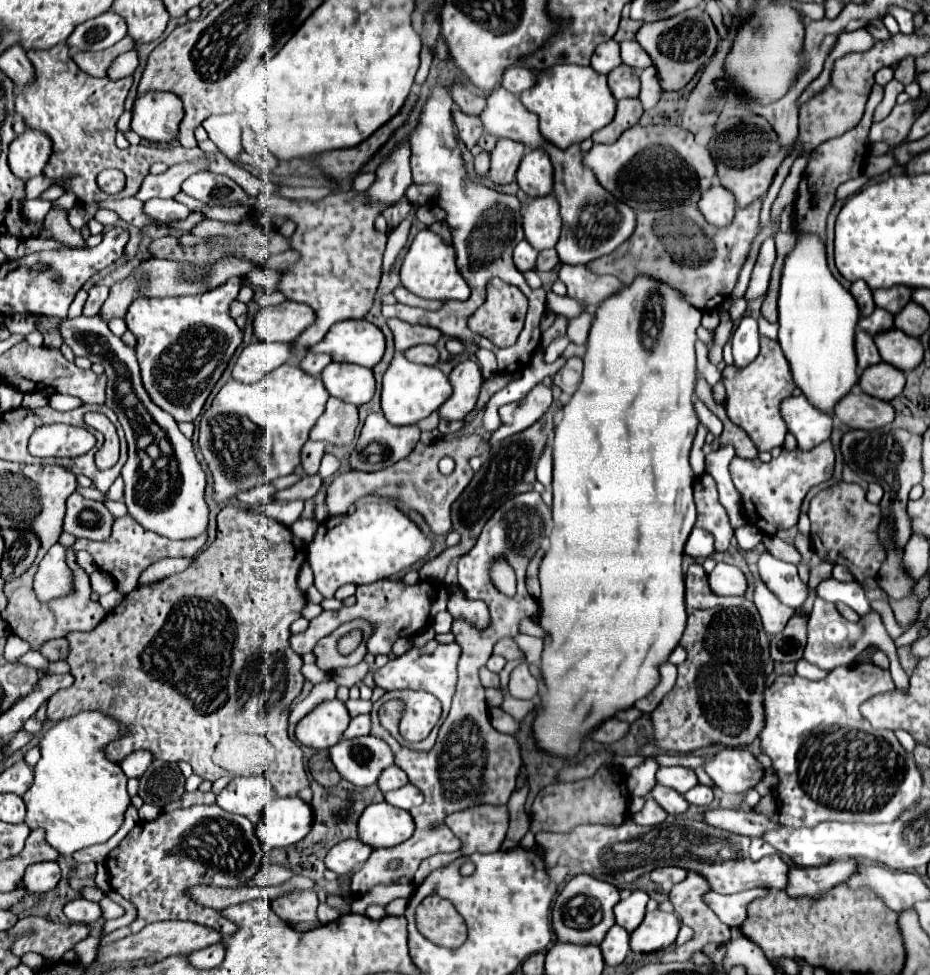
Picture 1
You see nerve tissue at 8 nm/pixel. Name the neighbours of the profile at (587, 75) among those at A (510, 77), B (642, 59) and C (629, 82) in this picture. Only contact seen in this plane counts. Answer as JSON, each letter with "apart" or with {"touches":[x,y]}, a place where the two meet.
{"A":{"touches":[532,86]},"B":"apart","C":{"touches":[610,88]}}

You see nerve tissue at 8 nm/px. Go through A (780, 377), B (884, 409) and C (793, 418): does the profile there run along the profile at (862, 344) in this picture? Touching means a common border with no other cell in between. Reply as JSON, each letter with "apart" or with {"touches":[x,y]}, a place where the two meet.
{"A":"apart","B":"apart","C":"apart"}

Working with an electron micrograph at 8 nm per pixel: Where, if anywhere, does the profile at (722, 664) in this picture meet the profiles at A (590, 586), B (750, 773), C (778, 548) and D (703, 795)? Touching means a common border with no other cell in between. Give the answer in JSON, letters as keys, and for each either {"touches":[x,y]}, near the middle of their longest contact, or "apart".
{"A":{"touches":[685,609]},"B":{"touches":[734,747]},"C":"apart","D":"apart"}

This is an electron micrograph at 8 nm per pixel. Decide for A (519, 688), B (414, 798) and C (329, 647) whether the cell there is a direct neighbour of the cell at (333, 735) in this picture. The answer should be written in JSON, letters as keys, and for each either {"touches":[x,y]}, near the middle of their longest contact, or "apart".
{"A":"apart","B":"apart","C":"apart"}

